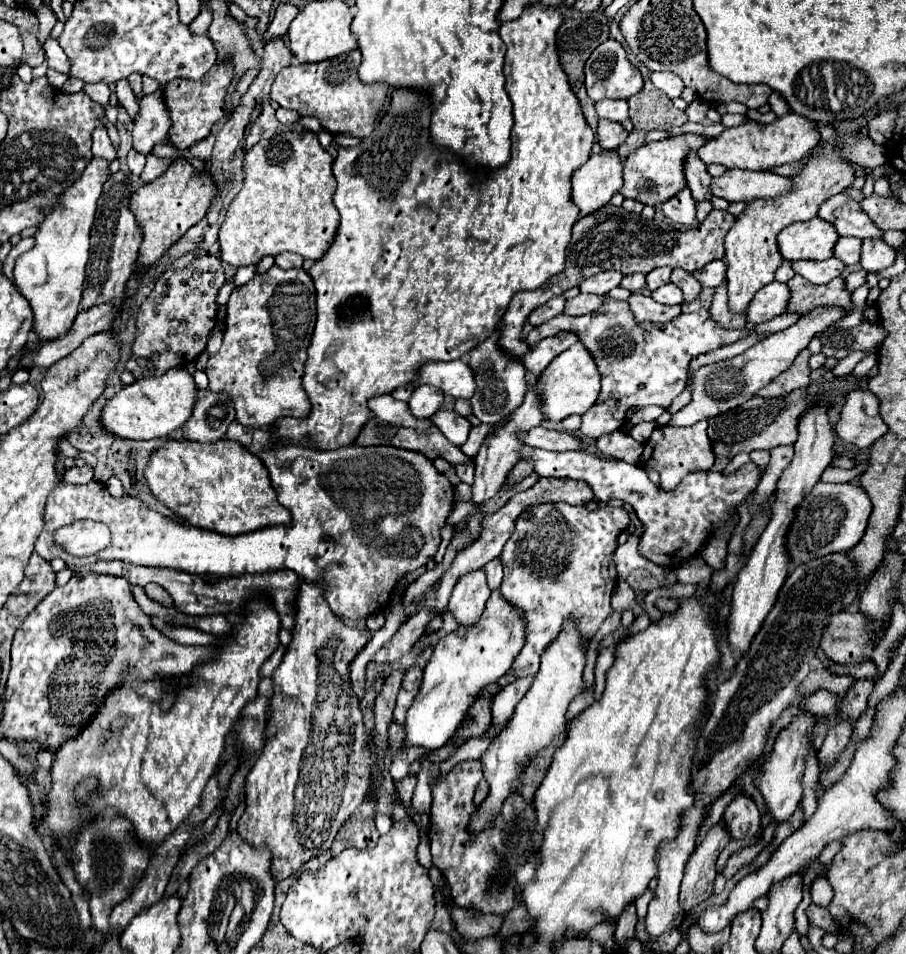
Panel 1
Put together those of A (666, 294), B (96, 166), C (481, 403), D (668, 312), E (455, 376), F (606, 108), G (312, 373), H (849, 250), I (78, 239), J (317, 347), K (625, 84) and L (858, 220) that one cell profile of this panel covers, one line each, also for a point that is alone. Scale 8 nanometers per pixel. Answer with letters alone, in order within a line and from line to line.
A
B I
C
D
E
F
G J
H
K
L

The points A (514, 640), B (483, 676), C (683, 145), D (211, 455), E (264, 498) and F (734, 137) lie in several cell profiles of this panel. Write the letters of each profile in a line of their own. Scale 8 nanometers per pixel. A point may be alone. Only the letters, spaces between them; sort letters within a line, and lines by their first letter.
A B
C
D E
F

